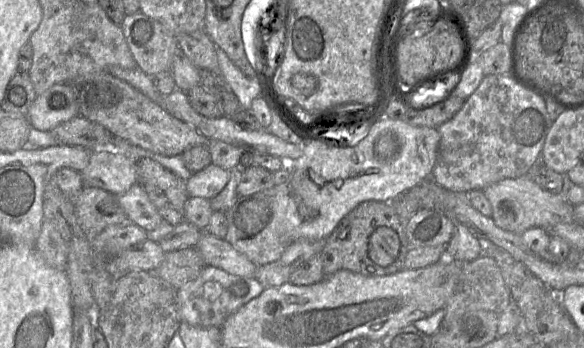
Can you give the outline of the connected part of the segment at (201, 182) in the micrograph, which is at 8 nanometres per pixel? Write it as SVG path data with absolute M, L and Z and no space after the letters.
M211 163L203 170L191 175L186 181L186 189L189 197L211 200L224 189L229 179L229 170Z

